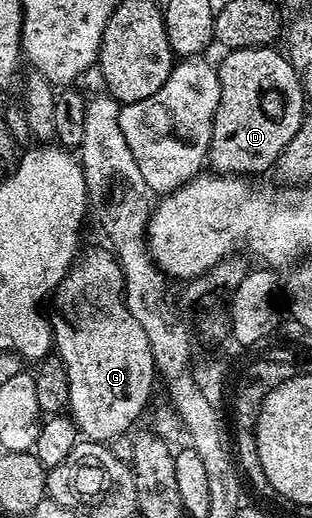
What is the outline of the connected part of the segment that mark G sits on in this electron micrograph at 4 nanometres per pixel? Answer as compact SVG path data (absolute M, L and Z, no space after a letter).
M112 250L105 251L89 251L80 256L69 268L63 277L63 281L58 285L55 292L57 298L57 312L52 312L51 322L53 324L53 341L55 344L55 355L61 359L66 367L67 380L70 386L70 399L67 408L68 414L77 425L77 430L86 440L96 441L98 443L108 444L109 440L126 434L130 430L129 426L136 421L141 415L141 410L149 403L149 394L153 391L153 379L155 380L155 368L153 366L153 358L151 357L151 345L147 343L147 333L143 333L143 329L139 325L139 321L135 321L135 317L131 317L131 313L127 309L123 298L123 280L121 278L121 267Z

